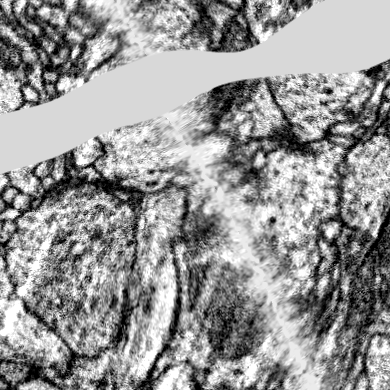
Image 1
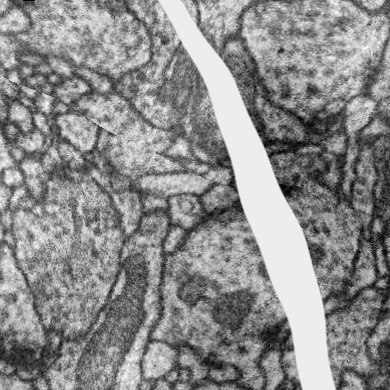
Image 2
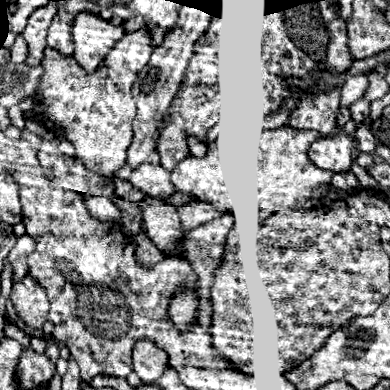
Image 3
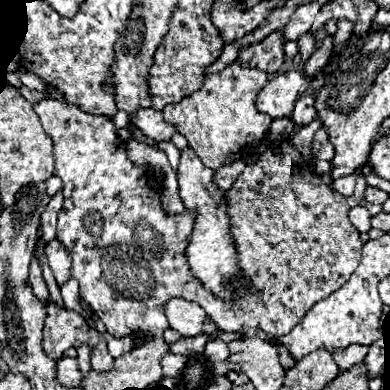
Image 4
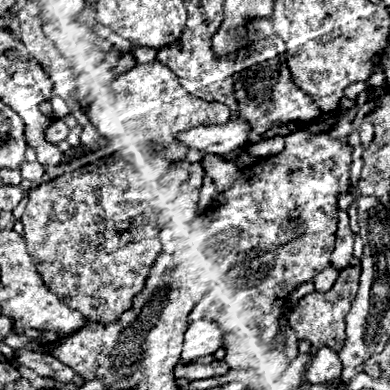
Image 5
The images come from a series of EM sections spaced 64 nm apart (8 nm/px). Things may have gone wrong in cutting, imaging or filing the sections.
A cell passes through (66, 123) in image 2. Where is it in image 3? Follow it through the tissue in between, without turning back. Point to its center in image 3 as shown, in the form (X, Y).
(333, 153)

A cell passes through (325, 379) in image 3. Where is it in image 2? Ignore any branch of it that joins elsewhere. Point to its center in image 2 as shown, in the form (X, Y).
(7, 308)

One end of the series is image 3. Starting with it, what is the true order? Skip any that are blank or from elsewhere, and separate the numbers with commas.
3, 4, 1, 5, 2

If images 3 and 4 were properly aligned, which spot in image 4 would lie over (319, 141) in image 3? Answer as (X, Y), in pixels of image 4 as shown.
(262, 84)

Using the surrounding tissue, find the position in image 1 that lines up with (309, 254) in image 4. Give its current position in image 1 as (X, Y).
(58, 266)

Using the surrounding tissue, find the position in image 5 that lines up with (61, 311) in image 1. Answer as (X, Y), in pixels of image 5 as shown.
(81, 290)

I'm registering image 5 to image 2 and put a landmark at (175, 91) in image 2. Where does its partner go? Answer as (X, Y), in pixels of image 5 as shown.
(221, 62)

